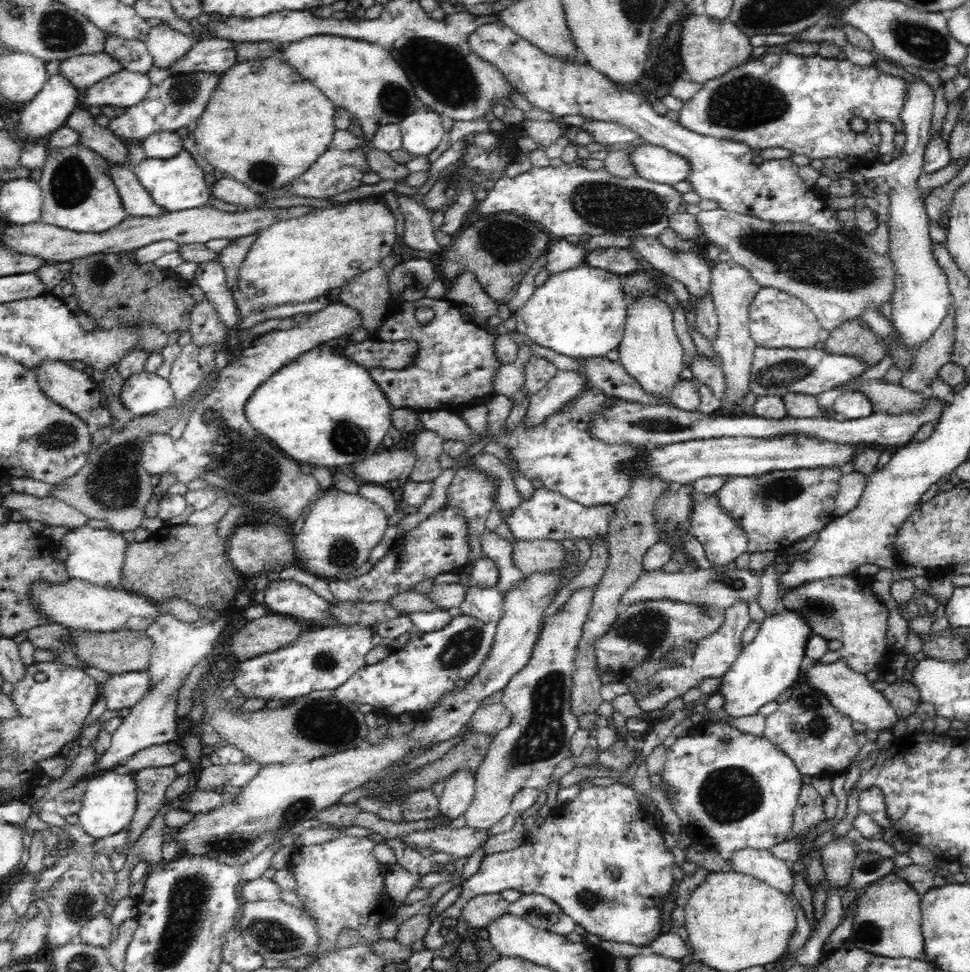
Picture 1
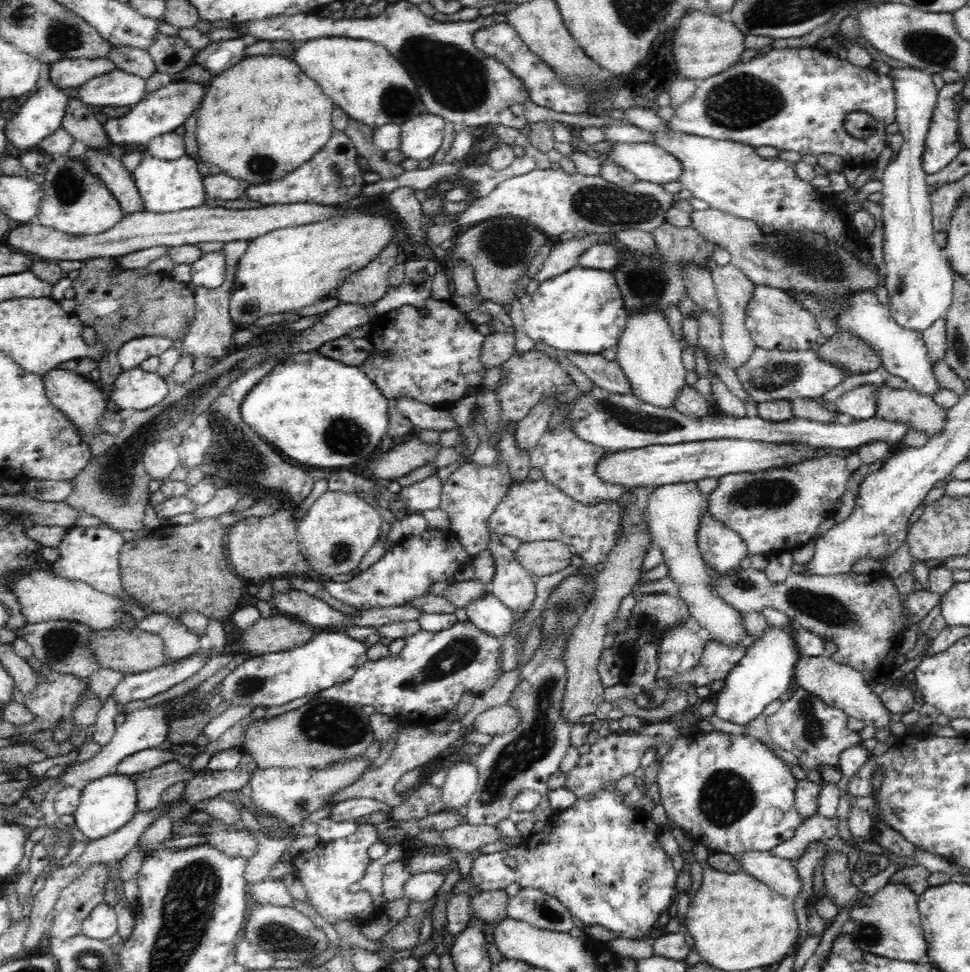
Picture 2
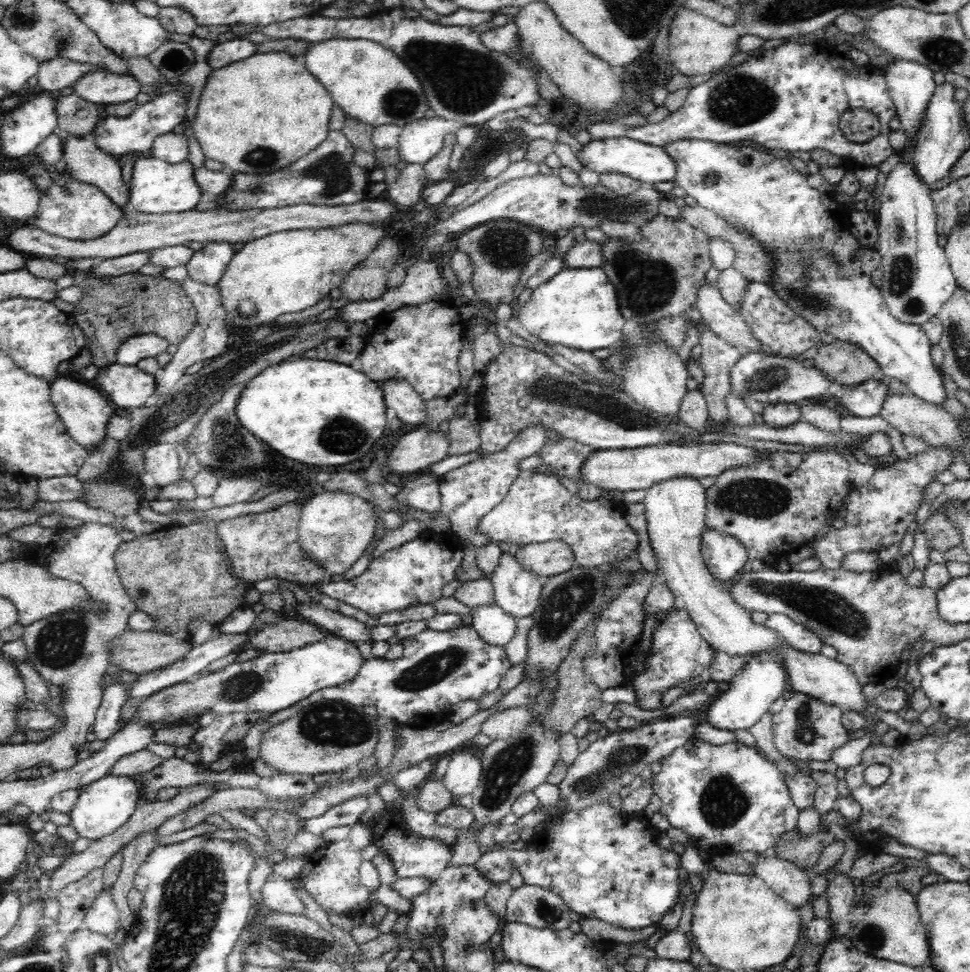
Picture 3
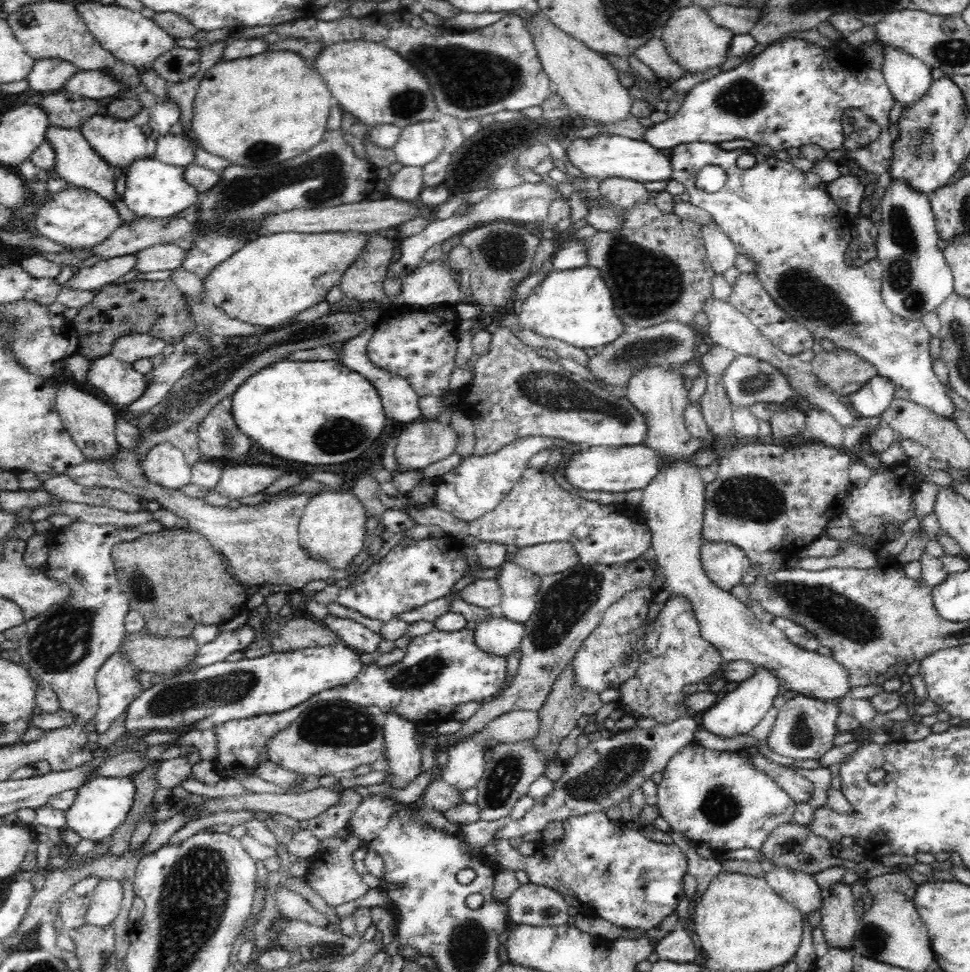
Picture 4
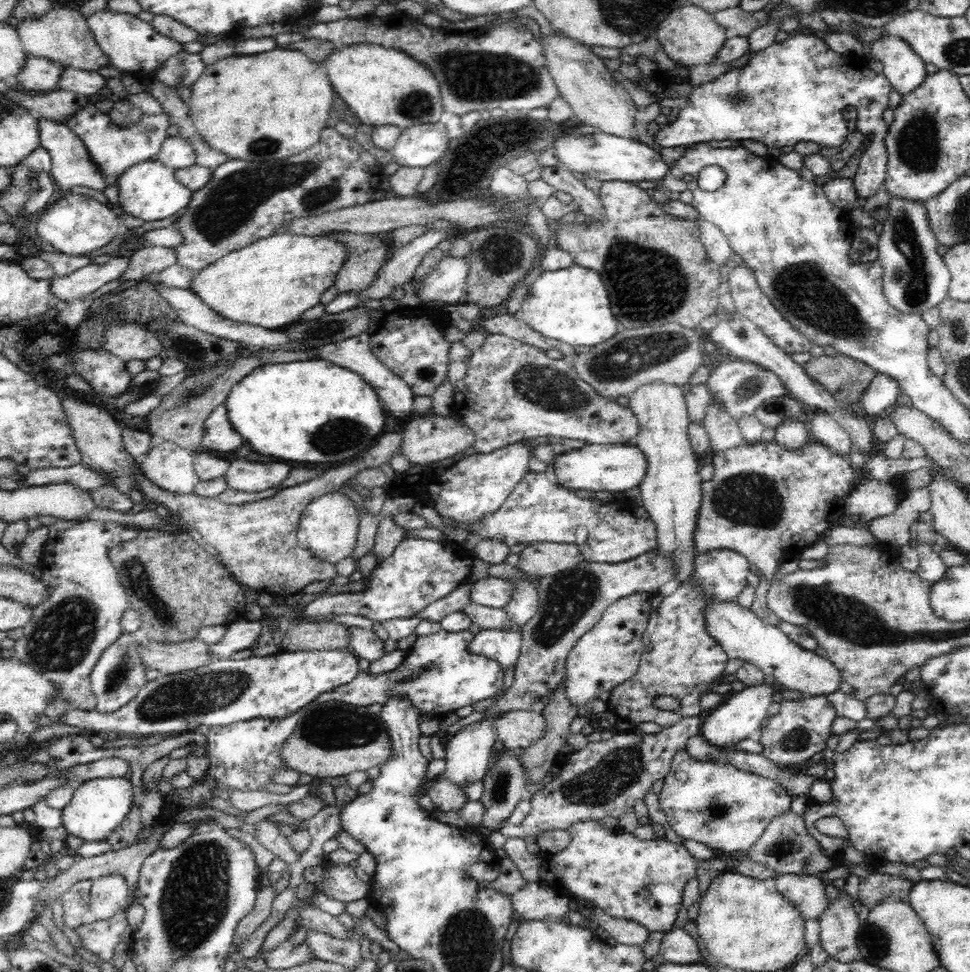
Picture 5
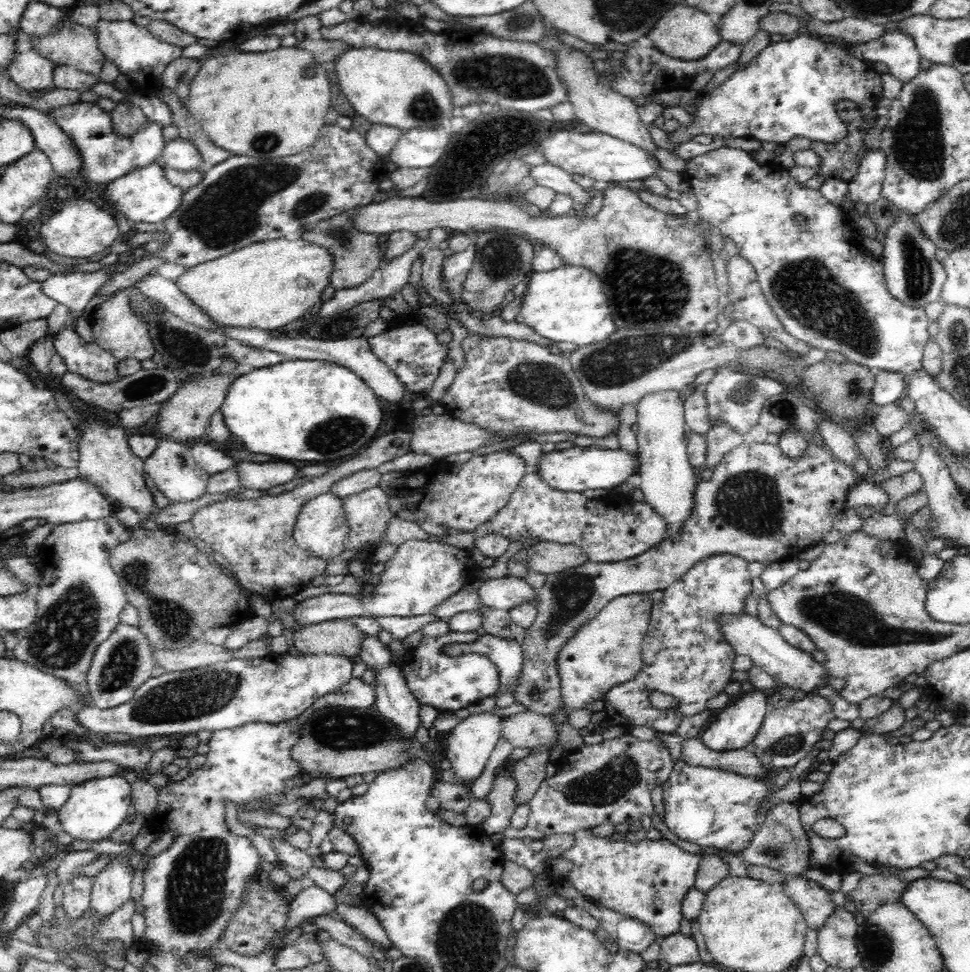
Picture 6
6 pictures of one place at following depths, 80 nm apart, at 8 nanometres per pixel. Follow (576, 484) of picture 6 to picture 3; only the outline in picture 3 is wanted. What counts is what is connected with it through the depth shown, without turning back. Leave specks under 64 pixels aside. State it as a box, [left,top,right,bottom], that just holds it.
[580,444,756,490]

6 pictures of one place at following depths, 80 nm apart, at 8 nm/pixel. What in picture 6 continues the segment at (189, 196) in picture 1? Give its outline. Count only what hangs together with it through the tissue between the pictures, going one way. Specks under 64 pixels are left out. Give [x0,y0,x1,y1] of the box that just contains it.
[104,162,185,222]

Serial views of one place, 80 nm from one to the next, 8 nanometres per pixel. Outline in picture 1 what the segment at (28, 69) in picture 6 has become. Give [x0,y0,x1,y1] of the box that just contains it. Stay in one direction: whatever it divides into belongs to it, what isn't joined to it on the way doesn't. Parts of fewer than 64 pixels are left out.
[58,52,122,90]

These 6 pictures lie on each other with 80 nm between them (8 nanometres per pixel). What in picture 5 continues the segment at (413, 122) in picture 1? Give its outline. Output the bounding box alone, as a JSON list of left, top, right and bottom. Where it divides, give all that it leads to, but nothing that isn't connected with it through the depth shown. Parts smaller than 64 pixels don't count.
[390,121,447,169]

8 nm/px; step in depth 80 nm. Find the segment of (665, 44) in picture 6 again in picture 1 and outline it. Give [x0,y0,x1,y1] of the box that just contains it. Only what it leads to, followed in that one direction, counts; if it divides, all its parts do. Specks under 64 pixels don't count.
[678,13,754,85]

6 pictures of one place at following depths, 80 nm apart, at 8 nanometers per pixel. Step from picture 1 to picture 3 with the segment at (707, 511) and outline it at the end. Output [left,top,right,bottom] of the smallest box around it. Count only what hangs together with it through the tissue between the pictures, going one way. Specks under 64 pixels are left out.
[701,528,749,582]

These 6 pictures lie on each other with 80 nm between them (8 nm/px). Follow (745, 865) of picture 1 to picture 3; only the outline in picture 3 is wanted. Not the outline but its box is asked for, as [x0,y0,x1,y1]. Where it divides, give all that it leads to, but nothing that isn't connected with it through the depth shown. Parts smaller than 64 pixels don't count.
[751,857,812,908]

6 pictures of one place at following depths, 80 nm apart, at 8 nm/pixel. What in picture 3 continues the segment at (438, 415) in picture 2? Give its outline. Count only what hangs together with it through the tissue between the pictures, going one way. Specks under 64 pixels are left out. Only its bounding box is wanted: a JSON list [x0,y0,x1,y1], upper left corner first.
[379,379,429,425]

